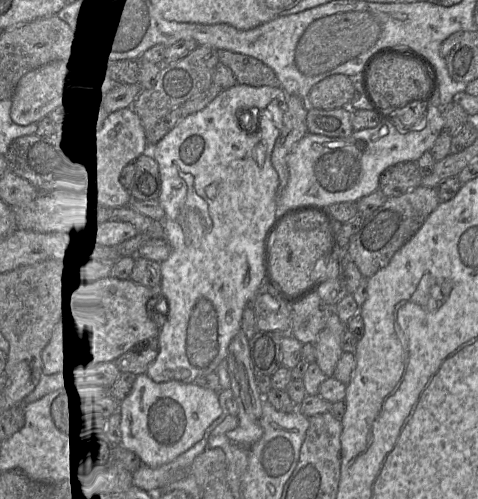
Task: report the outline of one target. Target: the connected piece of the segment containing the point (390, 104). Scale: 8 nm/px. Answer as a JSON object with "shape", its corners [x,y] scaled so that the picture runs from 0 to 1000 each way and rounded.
{"shape":[[[824,110],[787,120],[768,150],[780,198],[791,212],[816,222],[891,192],[902,170],[902,156],[881,128]]]}

